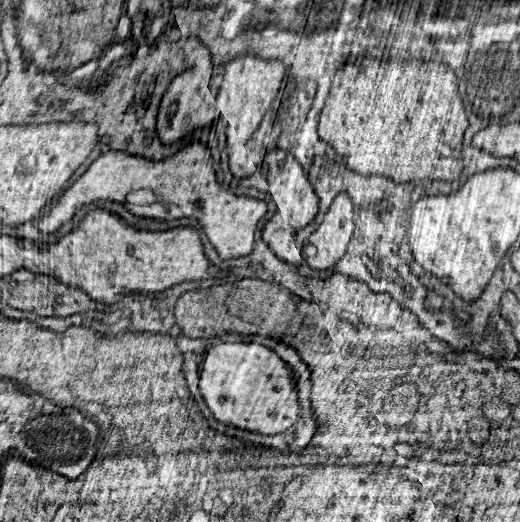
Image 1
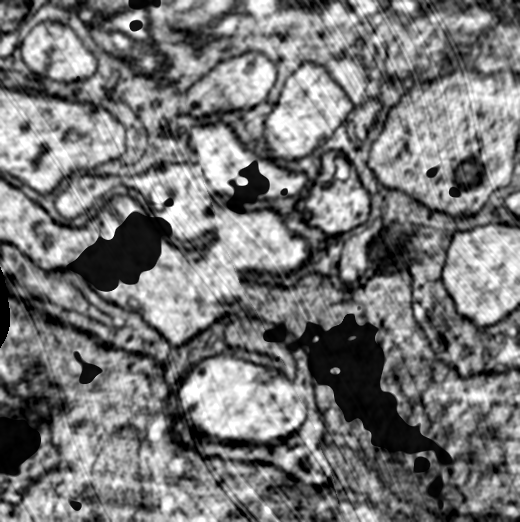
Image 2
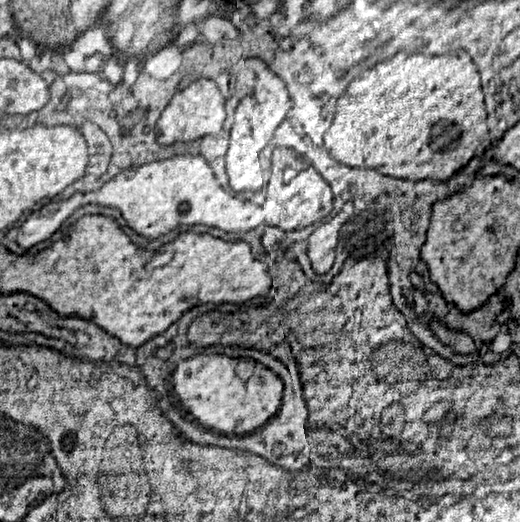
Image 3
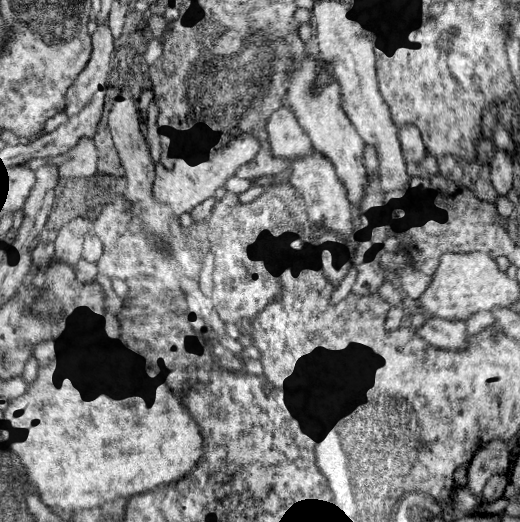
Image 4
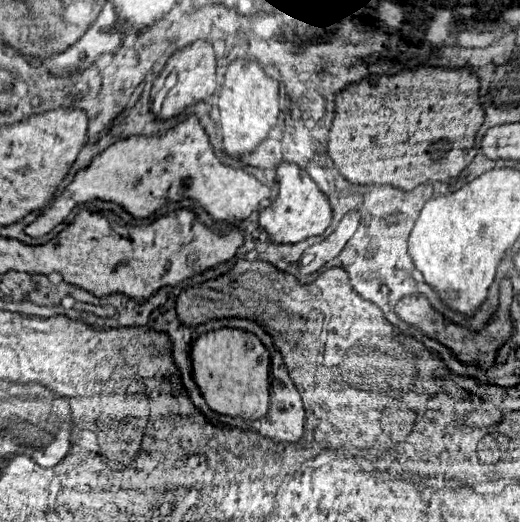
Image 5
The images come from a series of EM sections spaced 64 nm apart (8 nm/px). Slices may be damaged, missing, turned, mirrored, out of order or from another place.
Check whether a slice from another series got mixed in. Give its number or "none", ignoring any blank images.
4

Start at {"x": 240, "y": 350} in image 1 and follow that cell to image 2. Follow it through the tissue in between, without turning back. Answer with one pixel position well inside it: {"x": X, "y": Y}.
{"x": 221, "y": 396}

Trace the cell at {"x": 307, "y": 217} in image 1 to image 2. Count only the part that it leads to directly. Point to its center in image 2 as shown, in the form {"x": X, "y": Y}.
{"x": 336, "y": 208}

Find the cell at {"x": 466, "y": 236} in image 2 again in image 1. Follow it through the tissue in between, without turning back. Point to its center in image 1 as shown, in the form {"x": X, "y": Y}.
{"x": 458, "y": 239}

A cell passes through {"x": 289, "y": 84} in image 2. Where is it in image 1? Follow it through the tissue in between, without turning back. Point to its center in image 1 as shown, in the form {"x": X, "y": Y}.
{"x": 249, "y": 87}

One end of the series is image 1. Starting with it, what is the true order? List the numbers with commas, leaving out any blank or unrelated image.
1, 5, 3, 2

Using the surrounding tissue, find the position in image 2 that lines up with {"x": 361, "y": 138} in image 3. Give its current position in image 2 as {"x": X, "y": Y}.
{"x": 400, "y": 156}

